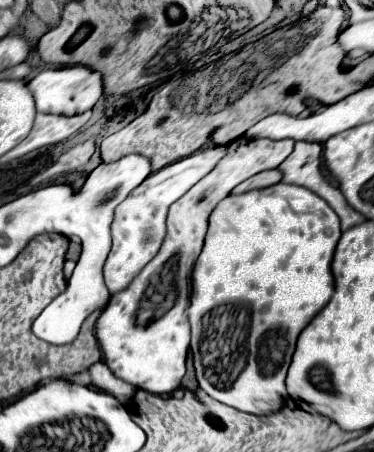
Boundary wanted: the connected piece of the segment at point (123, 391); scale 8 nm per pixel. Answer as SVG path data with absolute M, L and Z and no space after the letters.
M96 362L94 366L90 366L90 376L92 376L92 386L96 386L98 390L104 390L112 396L134 396L136 388L124 380L120 380L118 376L112 374L112 370L108 370L108 366L104 362Z

